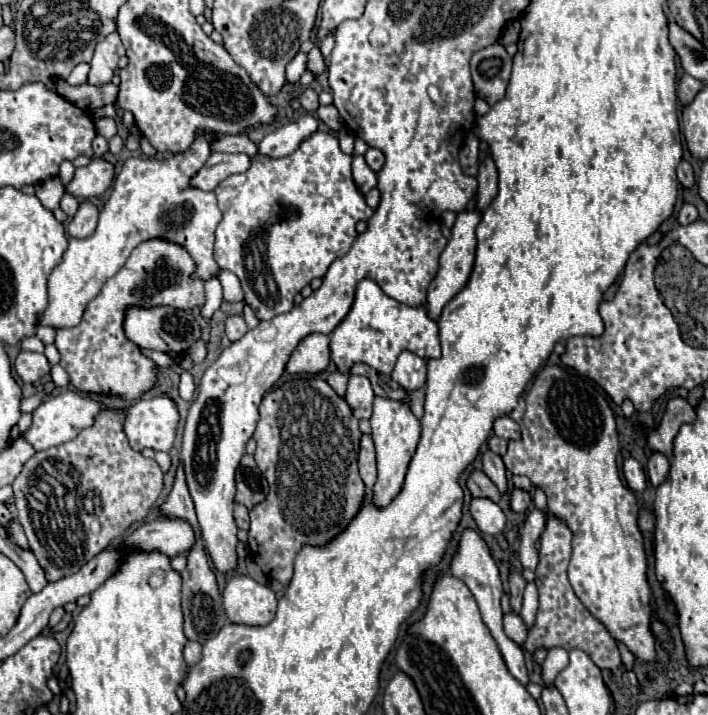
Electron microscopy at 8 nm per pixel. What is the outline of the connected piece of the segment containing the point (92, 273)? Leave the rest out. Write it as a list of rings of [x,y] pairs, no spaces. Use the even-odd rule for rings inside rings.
[[[196,130],[194,142],[184,152],[178,152],[170,158],[128,158],[124,162],[120,174],[114,180],[110,198],[100,212],[96,232],[88,238],[70,238],[62,262],[50,274],[48,308],[44,310],[40,324],[54,328],[78,326],[86,302],[90,302],[102,284],[124,266],[126,258],[140,242],[152,238],[170,240],[186,248],[196,264],[192,278],[204,282],[218,276],[220,266],[212,256],[212,248],[214,230],[222,220],[222,212],[216,204],[214,192],[204,192],[190,184],[192,176],[196,176],[210,158],[210,146],[218,138],[220,134],[214,130]],[[206,134],[210,134],[212,140],[206,140]]]

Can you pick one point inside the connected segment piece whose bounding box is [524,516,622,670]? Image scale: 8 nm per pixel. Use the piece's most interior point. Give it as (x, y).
(562, 620)

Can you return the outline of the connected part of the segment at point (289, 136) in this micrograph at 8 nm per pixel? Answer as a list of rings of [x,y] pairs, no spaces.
[[[302,114],[300,118],[266,134],[264,140],[258,144],[260,154],[266,154],[270,158],[282,158],[292,154],[304,140],[308,140],[318,130],[318,124],[320,120],[312,114]]]

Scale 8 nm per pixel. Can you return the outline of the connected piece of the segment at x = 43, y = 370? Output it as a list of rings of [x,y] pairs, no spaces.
[[[22,350],[18,354],[14,368],[16,368],[18,376],[22,378],[22,382],[32,382],[32,384],[40,382],[50,372],[50,364],[48,364],[44,354],[26,352],[26,350]]]

